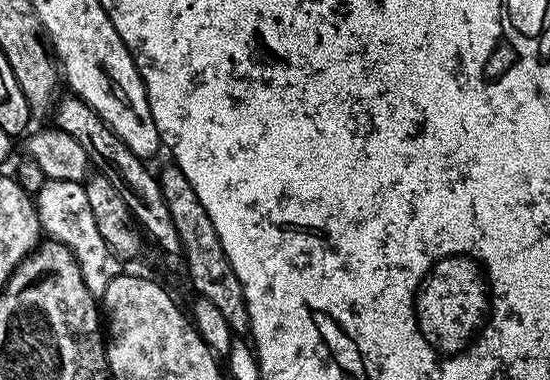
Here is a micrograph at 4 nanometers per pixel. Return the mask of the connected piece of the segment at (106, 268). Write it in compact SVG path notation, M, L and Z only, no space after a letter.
M48 179L42 185L41 191L35 195L35 202L40 228L54 240L69 247L81 267L85 285L94 297L101 299L112 279L122 274L123 263L108 247L97 229L84 184L71 180Z

